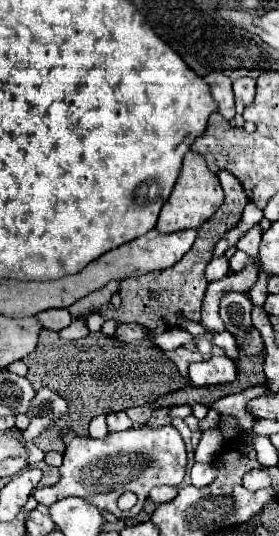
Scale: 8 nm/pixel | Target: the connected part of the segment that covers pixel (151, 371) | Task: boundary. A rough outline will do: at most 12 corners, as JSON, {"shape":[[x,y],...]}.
{"shape":[[41,330],[23,358],[35,390],[59,390],[57,430],[189,386],[149,338],[63,340]]}

